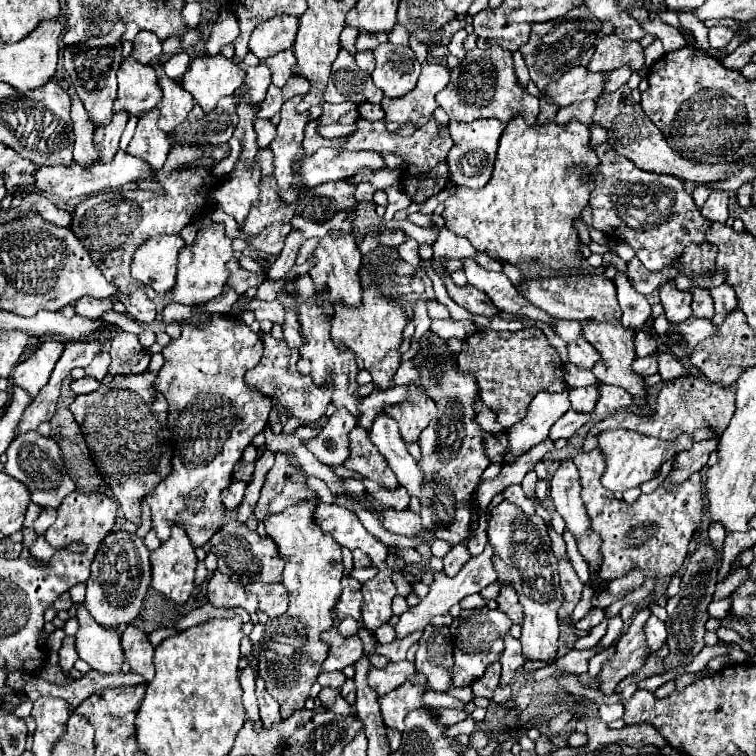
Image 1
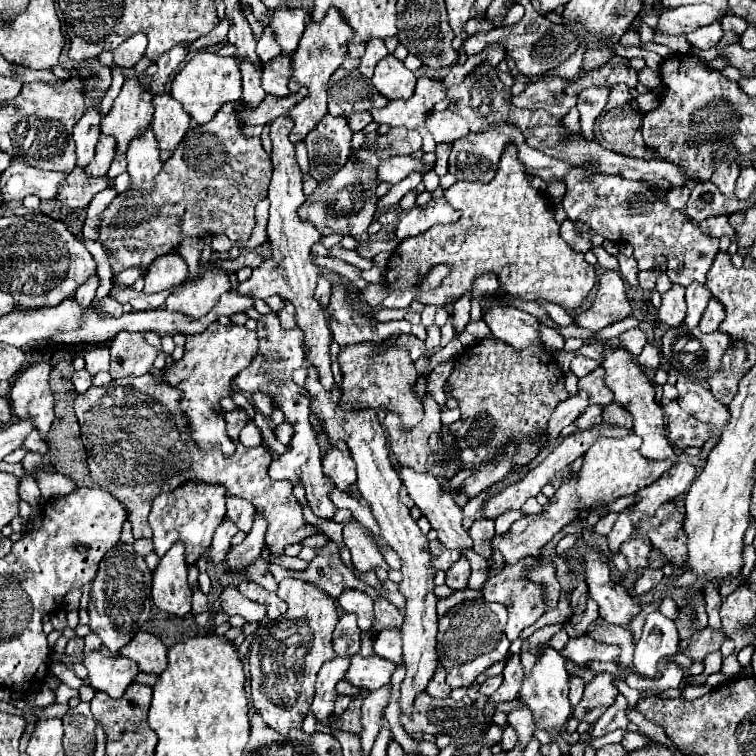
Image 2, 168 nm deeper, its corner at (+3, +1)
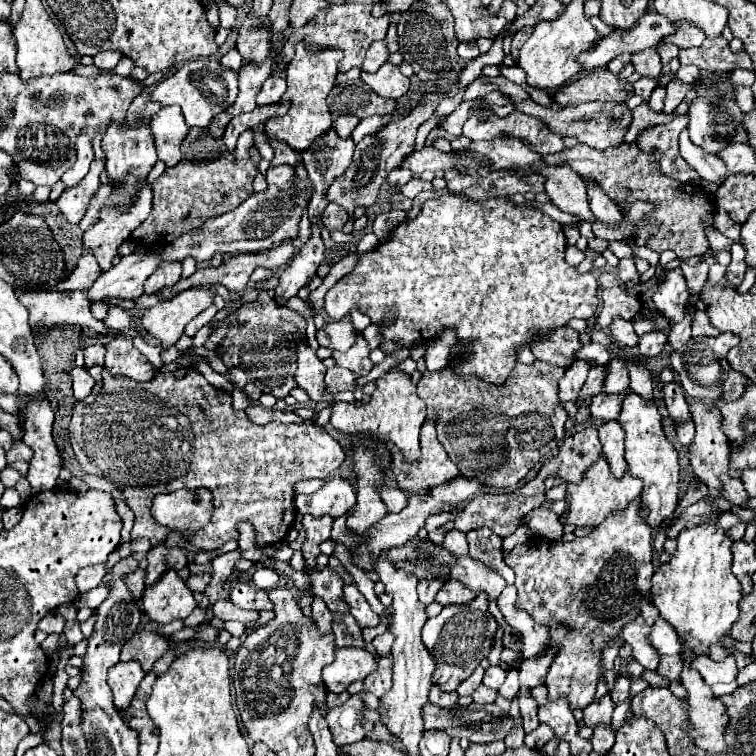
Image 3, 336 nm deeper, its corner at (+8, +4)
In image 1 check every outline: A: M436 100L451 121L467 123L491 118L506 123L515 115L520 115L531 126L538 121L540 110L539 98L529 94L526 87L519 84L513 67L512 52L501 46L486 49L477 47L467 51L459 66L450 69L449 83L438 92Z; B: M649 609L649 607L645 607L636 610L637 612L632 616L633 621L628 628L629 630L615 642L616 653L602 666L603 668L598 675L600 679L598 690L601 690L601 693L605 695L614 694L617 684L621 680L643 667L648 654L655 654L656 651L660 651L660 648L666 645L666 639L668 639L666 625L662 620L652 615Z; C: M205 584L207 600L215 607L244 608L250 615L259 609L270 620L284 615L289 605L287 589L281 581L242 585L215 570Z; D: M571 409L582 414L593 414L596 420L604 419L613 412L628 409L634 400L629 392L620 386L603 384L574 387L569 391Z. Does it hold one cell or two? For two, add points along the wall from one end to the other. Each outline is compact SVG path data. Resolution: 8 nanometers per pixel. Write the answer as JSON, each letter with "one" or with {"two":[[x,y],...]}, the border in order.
{"A":"one","B":{"two":[[652,615],[643,627],[647,654]]},"C":{"two":[[244,585],[246,589],[256,596],[258,608]]},"D":{"two":[[596,384],[599,395],[596,399],[593,413]]}}

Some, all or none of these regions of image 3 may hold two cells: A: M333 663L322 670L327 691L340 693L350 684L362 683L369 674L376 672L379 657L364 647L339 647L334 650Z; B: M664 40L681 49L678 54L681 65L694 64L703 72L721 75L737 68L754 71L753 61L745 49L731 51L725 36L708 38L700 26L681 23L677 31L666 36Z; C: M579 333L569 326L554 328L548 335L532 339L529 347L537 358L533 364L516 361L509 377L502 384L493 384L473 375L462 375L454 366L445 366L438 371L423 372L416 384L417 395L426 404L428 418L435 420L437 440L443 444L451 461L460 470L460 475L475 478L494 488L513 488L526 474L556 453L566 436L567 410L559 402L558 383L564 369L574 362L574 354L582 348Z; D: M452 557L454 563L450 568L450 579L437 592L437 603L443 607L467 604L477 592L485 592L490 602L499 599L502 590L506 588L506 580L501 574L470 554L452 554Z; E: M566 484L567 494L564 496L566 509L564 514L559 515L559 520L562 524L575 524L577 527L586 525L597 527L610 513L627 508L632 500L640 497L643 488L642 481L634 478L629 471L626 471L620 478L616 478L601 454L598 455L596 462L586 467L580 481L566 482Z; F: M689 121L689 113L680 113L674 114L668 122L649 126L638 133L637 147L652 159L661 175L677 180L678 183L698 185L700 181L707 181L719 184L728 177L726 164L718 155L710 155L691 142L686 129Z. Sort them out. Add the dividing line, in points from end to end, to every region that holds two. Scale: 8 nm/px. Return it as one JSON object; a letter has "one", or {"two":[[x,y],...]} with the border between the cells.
{"A":"one","B":{"two":[[705,36],[699,45],[681,49]]},"C":{"two":[[536,360],[541,359],[554,366],[564,368]]},"D":{"two":[[450,577],[460,579],[476,592]]},"E":"one","F":{"two":[[685,128],[678,136],[677,145],[679,153],[696,169],[701,180]]}}

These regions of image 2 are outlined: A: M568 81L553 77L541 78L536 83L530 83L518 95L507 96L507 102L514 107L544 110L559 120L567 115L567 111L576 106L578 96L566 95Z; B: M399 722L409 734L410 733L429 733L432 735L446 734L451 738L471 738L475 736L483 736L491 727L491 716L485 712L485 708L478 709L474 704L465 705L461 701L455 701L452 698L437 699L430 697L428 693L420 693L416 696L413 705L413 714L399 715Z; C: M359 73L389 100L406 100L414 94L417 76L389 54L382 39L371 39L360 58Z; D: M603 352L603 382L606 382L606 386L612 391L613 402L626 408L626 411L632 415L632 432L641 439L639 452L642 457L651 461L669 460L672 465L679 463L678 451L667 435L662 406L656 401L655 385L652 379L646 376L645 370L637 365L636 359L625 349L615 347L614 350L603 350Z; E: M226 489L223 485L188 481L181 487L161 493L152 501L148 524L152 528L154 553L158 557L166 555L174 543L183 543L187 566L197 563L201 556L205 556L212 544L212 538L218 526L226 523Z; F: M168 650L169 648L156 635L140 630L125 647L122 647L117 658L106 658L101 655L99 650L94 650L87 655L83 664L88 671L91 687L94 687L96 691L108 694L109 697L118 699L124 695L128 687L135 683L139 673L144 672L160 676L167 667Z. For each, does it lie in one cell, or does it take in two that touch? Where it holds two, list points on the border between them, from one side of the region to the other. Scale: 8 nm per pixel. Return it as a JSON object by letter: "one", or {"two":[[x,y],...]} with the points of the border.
{"A":"one","B":"one","C":{"two":[[388,55],[374,67],[372,76],[369,78]]},"D":"one","E":"one","F":{"two":[[119,654],[133,660],[141,671]]}}

